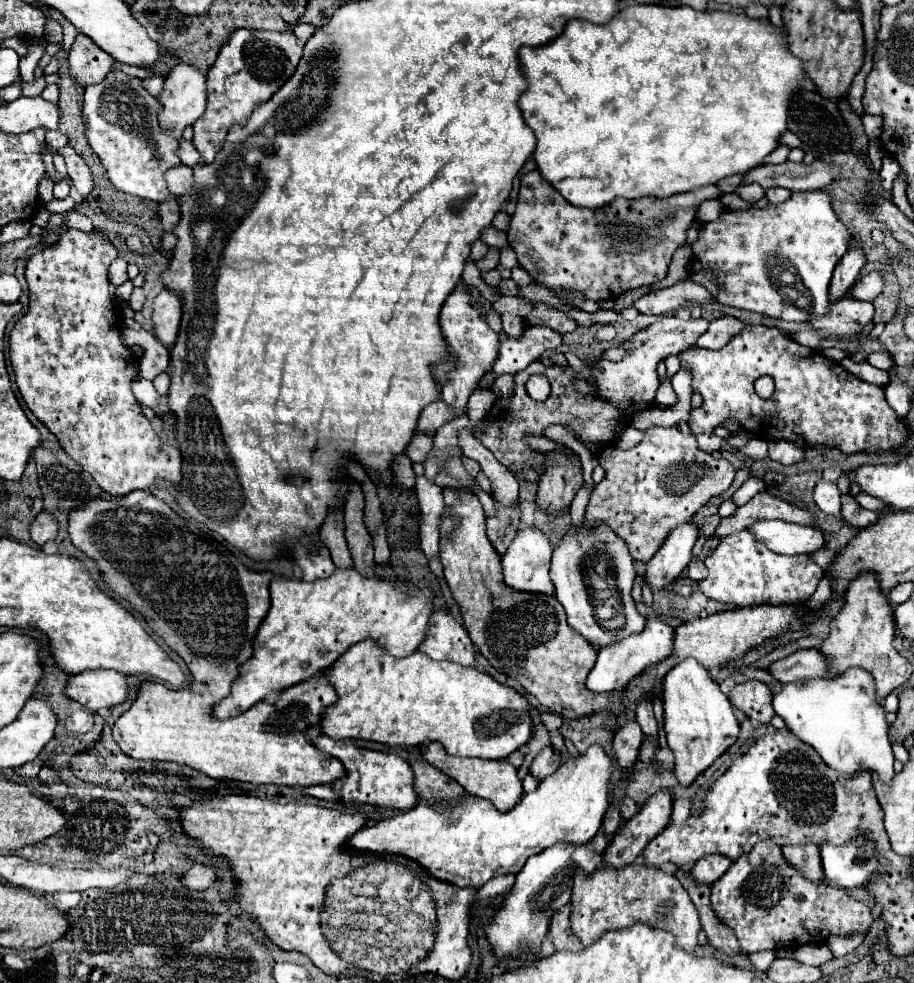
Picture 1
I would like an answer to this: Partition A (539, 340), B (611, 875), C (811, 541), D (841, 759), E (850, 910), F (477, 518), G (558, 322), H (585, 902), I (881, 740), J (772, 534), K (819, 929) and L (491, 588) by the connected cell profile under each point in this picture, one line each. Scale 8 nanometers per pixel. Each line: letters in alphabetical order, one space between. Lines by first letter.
A
B H
C J
D I
E K
F L
G

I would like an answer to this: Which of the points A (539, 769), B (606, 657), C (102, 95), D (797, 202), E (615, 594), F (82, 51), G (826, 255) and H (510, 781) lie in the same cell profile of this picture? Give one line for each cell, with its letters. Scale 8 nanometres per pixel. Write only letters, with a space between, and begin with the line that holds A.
A
B
C
D G
E
F
H

